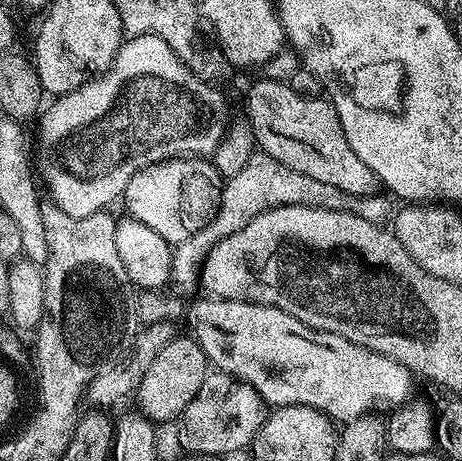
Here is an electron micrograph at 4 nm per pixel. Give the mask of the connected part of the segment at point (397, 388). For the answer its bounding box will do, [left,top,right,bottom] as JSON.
[193,298,413,424]

